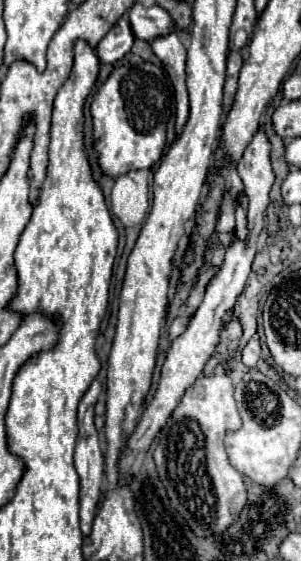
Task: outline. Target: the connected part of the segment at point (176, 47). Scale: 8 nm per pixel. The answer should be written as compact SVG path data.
M171 31L163 37L155 37L151 41L151 49L161 59L161 63L165 65L165 69L167 69L171 81L173 81L173 87L175 87L175 101L177 101L175 131L179 135L179 131L187 123L187 115L189 115L189 97L187 97L187 87L185 87L187 49L183 47L177 31Z

